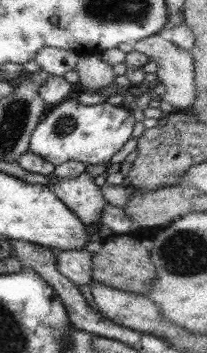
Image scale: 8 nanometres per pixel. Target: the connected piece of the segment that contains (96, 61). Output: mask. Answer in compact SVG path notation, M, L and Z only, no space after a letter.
M99 53L92 55L80 54L74 69L78 71L78 85L89 93L98 92L104 86L114 84L116 74L112 71L112 65L102 61Z

